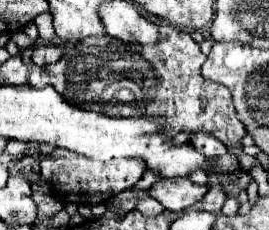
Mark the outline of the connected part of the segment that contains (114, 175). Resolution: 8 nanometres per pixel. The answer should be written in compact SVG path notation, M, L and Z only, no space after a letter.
M57 148L53 154L53 160L41 162L41 176L51 184L53 192L63 192L65 202L77 202L77 204L105 204L113 196L131 190L147 170L145 162L139 158L115 158L111 162L97 162L91 158L83 158L81 154L75 154L71 150Z

